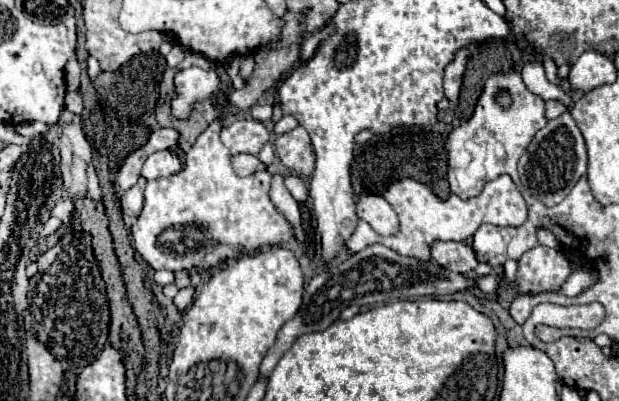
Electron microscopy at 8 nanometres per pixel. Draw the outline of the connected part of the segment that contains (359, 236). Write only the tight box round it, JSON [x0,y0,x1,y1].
[347,179,505,261]

